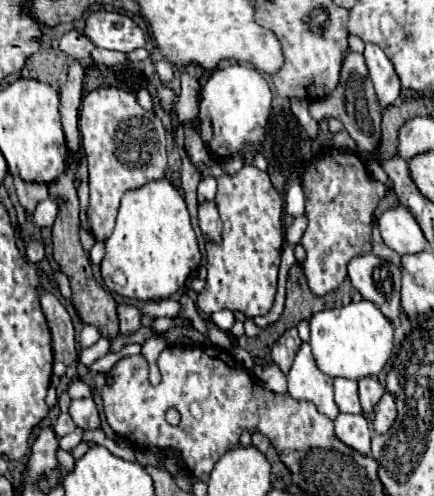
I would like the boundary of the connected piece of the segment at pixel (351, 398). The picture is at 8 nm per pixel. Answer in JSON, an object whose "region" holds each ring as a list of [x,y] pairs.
{"region":[[[336,378],[334,380],[334,398],[336,404],[340,408],[340,412],[348,412],[348,414],[360,414],[360,400],[358,400],[358,386],[356,380],[348,380],[348,378]]]}

